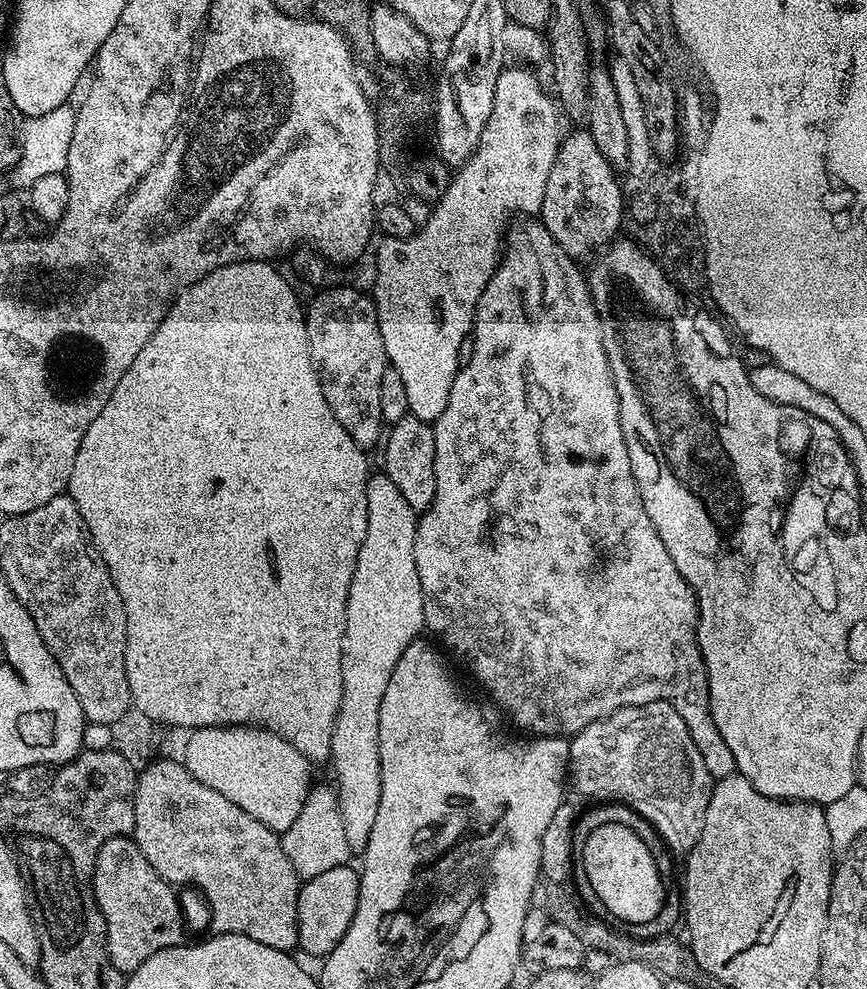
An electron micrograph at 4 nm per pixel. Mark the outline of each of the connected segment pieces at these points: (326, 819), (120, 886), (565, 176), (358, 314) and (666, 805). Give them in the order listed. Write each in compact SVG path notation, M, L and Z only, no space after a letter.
M317 783L306 794L306 802L302 802L302 811L298 813L298 818L294 818L294 823L282 834L286 858L290 858L290 864L294 866L296 875L301 879L308 879L314 874L323 874L325 870L334 870L334 866L348 864L353 859L354 853L350 842L346 842L346 829L342 823L342 806L340 799L336 797L335 787Z
M115 836L102 842L93 866L92 888L106 922L106 950L119 972L138 970L158 950L185 943L184 912L176 897L177 889L146 862L146 854L138 850L131 836Z
M588 130L572 132L569 136L567 133L561 139L554 166L550 166L550 178L546 178L546 194L538 219L554 234L558 246L577 262L583 261L583 256L599 253L617 239L616 231L626 220L626 192L616 175L617 169L603 156Z
M329 291L321 296L313 305L311 320L306 321L306 334L310 342L310 358L316 367L316 373L322 386L322 394L326 394L326 402L330 410L334 410L334 418L342 422L342 426L354 438L354 442L362 449L371 450L379 445L384 424L384 371L389 371L390 365L386 346L382 342L382 330L378 326L376 302L369 293L356 296L352 292Z
M665 700L626 706L606 718L590 722L590 726L571 737L568 771L571 787L573 784L592 802L622 804L649 820L652 832L660 835L672 852L692 852L698 838L702 838L702 825L706 823L706 806L710 806L714 781L710 770L706 770L706 762L702 762L702 754L698 754L698 746L694 746L694 738L690 738L686 722L682 722L682 714Z

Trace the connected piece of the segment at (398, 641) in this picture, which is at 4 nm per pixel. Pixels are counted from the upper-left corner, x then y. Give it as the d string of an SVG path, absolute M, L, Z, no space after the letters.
M372 474L366 482L366 518L366 538L362 550L358 550L358 562L346 600L346 630L342 634L342 706L334 722L330 766L364 766L364 750L378 750L379 706L386 685L390 683L390 674L394 674L402 650L426 628L418 563L418 514L388 476Z

